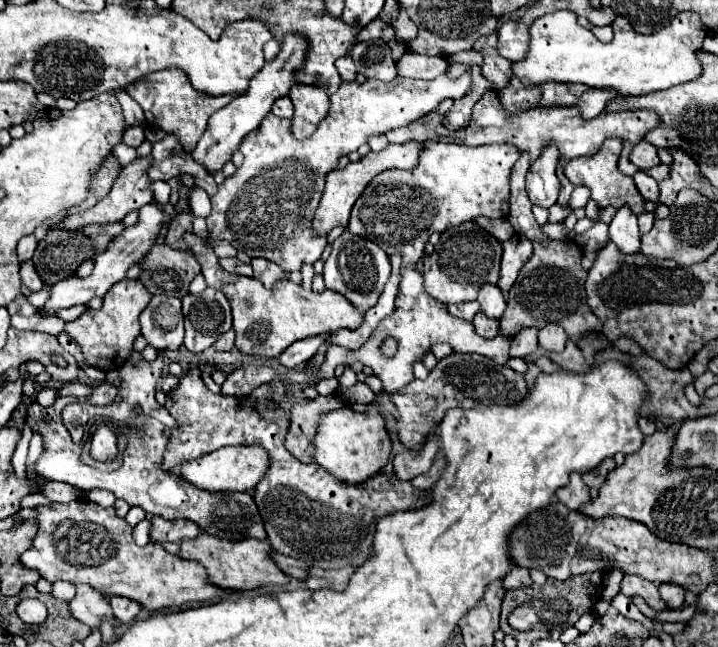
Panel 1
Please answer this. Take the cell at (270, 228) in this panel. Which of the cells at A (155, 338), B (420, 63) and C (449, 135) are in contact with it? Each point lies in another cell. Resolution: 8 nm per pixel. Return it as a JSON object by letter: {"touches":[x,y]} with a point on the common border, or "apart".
{"A":"apart","B":{"touches":[420,78]},"C":{"touches":[416,120]}}

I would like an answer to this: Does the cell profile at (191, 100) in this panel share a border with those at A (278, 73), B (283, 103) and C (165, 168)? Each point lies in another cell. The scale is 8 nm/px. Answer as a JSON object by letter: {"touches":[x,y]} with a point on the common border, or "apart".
{"A":{"touches":[209,119]},"B":"apart","C":{"touches":[178,142]}}

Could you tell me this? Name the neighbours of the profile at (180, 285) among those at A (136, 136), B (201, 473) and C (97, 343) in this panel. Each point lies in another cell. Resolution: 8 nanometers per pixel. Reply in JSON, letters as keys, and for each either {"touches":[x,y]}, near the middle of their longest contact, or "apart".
{"A":"apart","B":"apart","C":{"touches":[145,287]}}

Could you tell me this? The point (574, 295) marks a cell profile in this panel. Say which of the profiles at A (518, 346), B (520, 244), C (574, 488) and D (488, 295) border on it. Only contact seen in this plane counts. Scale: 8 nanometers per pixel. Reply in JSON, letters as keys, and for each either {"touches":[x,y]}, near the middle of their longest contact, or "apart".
{"A":{"touches":[524,328]},"B":{"touches":[522,266]},"C":"apart","D":{"touches":[503,311]}}

